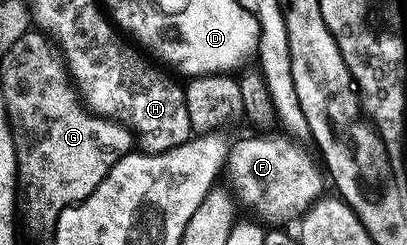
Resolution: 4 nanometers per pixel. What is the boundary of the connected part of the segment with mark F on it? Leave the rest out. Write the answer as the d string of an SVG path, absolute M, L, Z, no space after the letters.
M239 138L230 143L225 159L225 174L227 170L234 201L252 210L260 223L271 228L287 224L283 222L289 221L293 214L302 215L324 193L325 178L320 167L314 161L311 163L302 154L304 151L291 142L285 138Z

